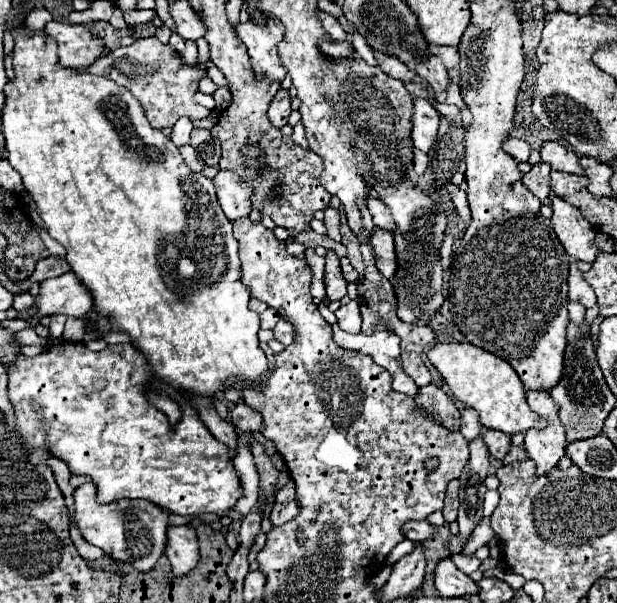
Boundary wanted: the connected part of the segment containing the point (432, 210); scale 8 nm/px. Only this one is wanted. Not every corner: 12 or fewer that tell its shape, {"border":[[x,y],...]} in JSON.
{"border":[[408,179],[374,185],[398,231],[398,317],[428,323],[446,299],[446,217]]}

